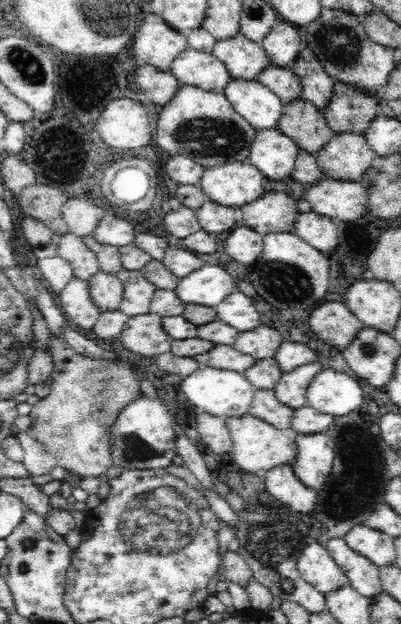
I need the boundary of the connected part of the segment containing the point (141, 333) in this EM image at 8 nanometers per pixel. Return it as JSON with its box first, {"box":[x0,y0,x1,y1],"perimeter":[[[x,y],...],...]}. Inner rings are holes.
{"box":[119,312,173,358],"perimeter":[[[154,312],[130,316],[119,340],[128,351],[142,357],[155,358],[160,353],[168,353],[173,339],[165,332],[161,319],[161,315]]]}

